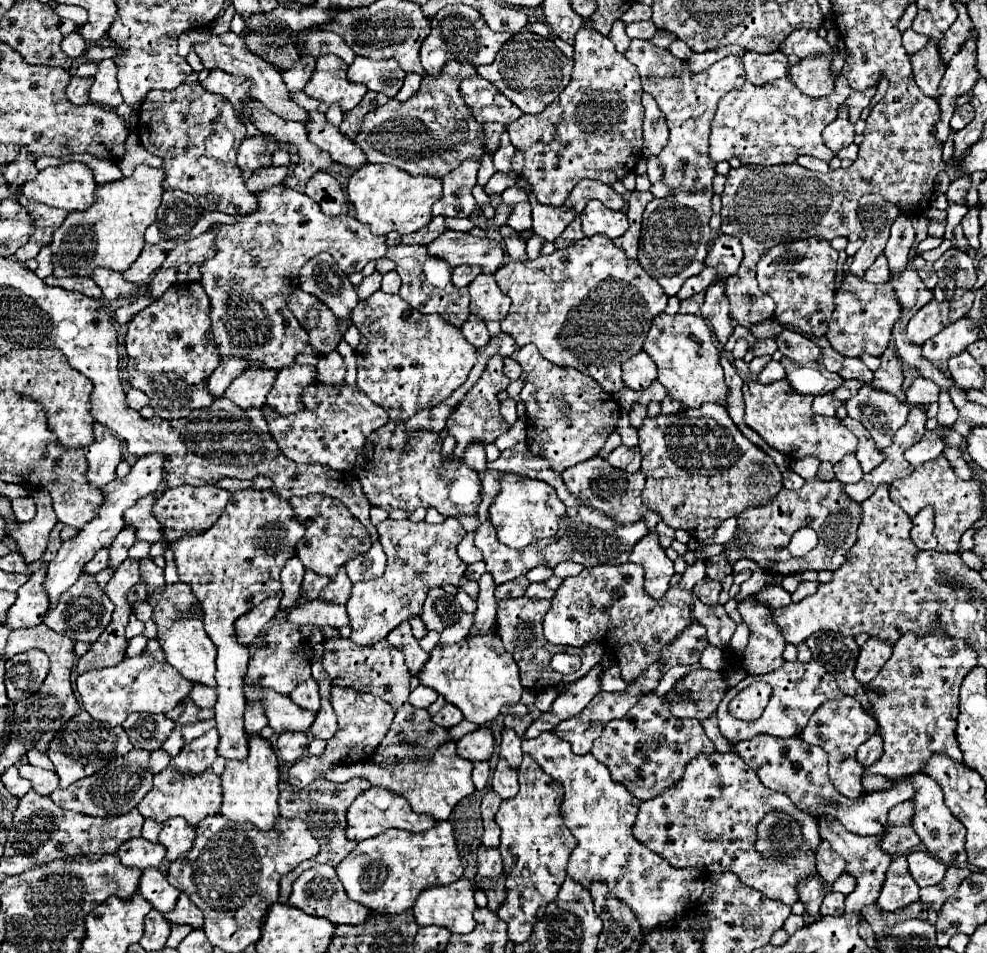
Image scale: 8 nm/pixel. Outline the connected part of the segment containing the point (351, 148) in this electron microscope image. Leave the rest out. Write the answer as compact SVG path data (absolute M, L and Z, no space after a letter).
M291 93L291 99L297 101L299 107L309 111L311 115L311 123L307 125L309 139L321 151L327 151L333 163L351 169L357 169L367 163L367 155L361 151L361 147L357 147L357 143L351 141L347 135L341 135L341 131L335 125L327 123L325 115L317 111L319 103L315 99L311 99L307 93Z

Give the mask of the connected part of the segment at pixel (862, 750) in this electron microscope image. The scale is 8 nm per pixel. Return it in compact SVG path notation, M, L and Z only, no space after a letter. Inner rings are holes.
M875 733L871 739L867 739L859 749L857 749L857 761L865 767L877 763L877 759L881 759L883 755L883 739L879 733Z

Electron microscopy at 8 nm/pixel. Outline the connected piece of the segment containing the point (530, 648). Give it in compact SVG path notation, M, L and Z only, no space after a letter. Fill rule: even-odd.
M519 597L519 599L503 599L499 601L499 607L497 607L497 629L499 629L499 637L505 645L505 651L509 651L513 655L513 659L517 661L519 665L519 671L521 671L521 685L527 687L527 689L547 689L547 687L553 687L557 681L565 681L565 683L573 683L581 677L585 677L595 665L601 663L603 655L605 655L605 649L601 649L601 645L597 643L589 643L581 649L577 647L565 647L565 645L553 645L549 643L545 637L543 637L543 617L545 617L545 611L549 609L549 601L547 599L529 599L529 597ZM555 653L571 653L571 655L579 655L581 657L581 669L577 669L575 673L571 675L563 675L563 673L557 673L553 667L551 667L551 657Z

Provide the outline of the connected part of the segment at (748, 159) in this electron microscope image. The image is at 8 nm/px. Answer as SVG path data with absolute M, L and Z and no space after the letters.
M839 75L839 79L835 81L833 95L821 97L821 99L811 99L811 97L795 91L789 77L767 83L765 87L753 87L749 81L745 81L745 85L741 89L729 91L719 101L717 113L711 123L709 157L713 163L737 157L743 165L779 165L779 163L795 163L795 159L799 155L811 155L811 157L817 157L817 159L823 159L829 163L833 159L833 151L829 151L829 147L823 143L821 131L837 117L837 107L841 103L845 103L849 93L851 93L851 87L843 75Z

